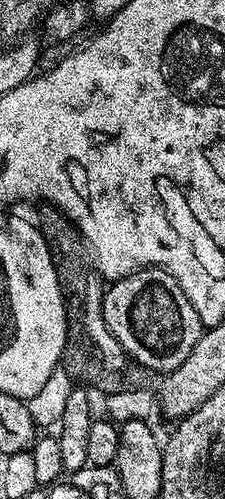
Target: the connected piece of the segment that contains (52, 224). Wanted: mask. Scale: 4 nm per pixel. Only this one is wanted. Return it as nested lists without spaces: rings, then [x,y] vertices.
[[[41,205],[38,229],[48,241],[48,250],[52,253],[52,263],[58,272],[58,284],[64,297],[68,342],[64,345],[62,366],[77,383],[101,390],[101,395],[130,392],[145,385],[150,378],[149,371],[137,364],[124,351],[122,344],[110,332],[104,319],[105,279],[100,277],[96,263],[86,245],[80,229],[54,206]]]

